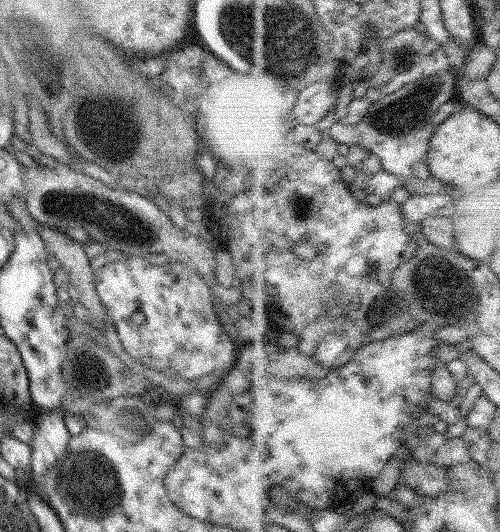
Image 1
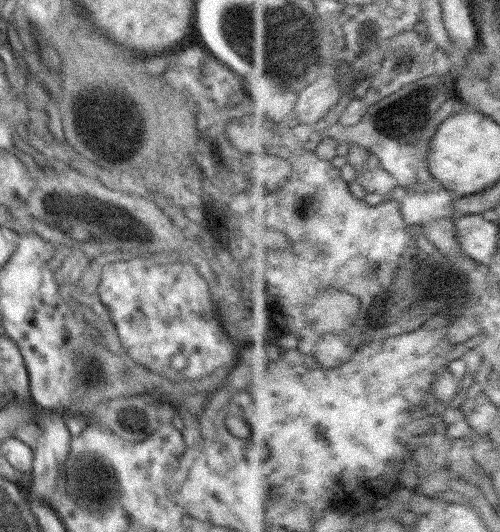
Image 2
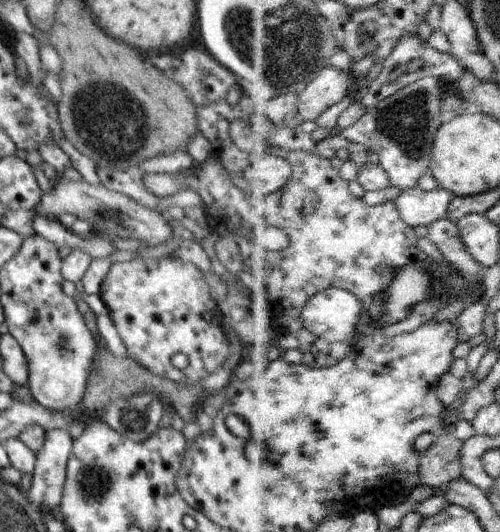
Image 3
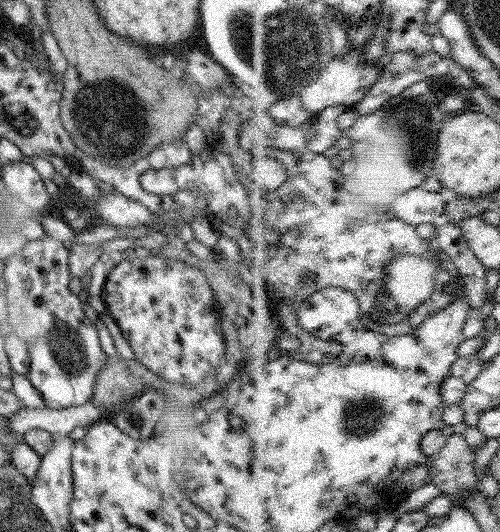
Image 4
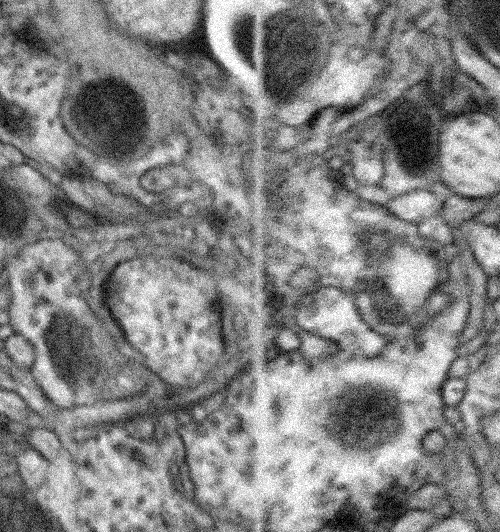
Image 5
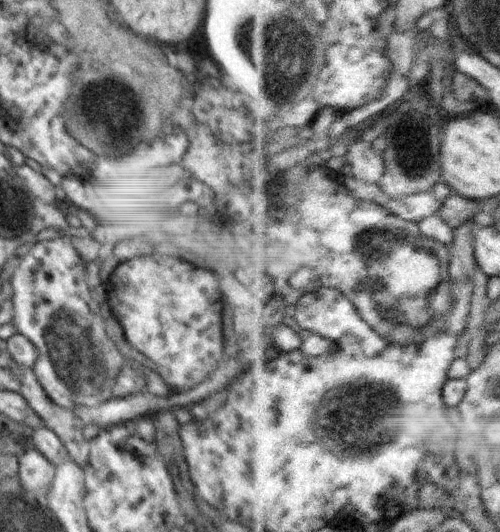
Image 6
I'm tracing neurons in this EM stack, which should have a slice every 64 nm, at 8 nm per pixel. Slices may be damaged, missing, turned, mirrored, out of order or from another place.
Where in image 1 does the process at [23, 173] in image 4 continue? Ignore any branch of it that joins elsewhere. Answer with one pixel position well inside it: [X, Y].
[1, 174]

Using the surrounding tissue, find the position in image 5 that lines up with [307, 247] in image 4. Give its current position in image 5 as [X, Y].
[307, 247]

